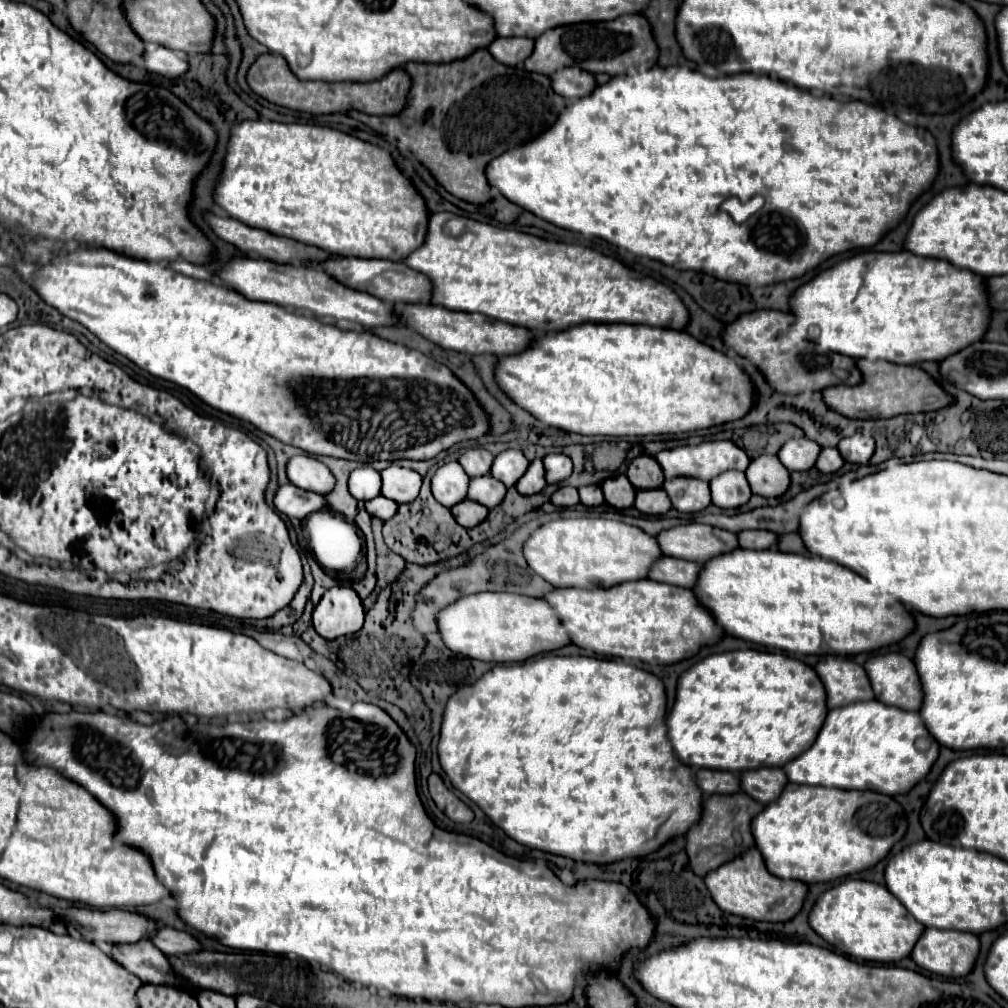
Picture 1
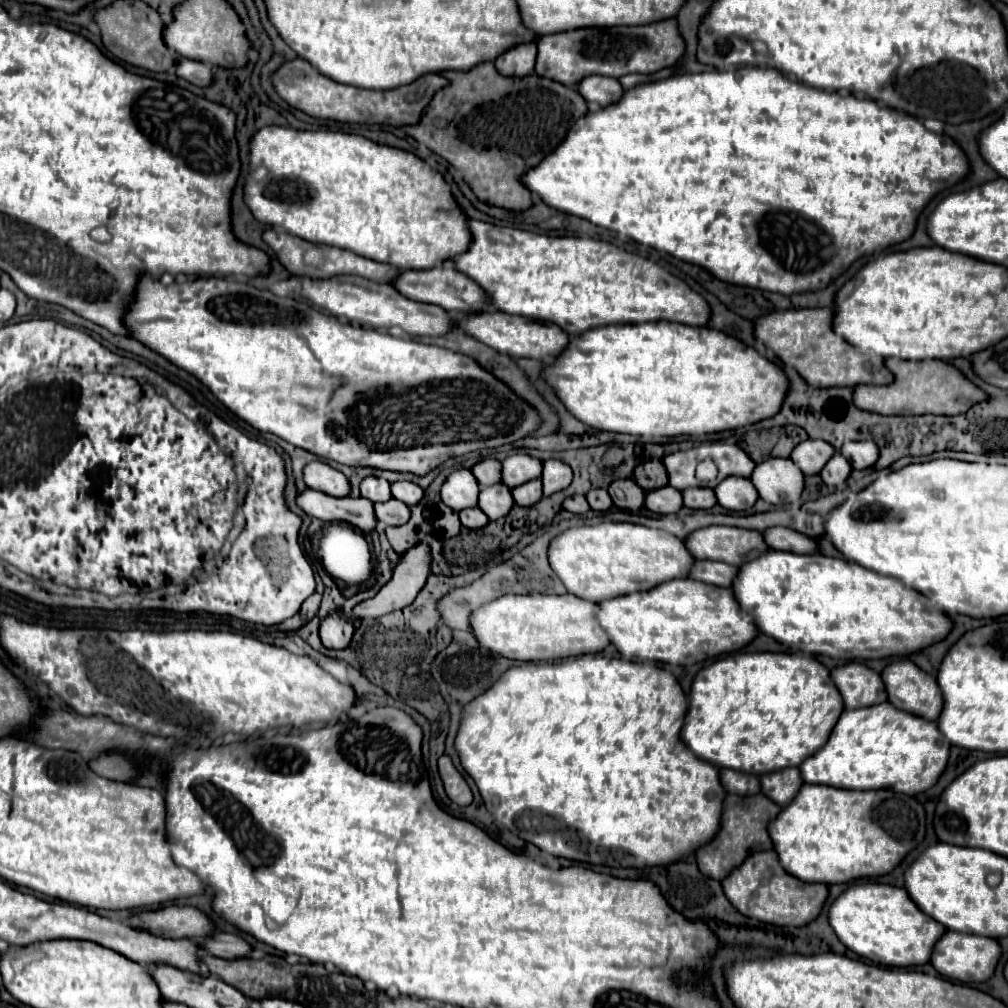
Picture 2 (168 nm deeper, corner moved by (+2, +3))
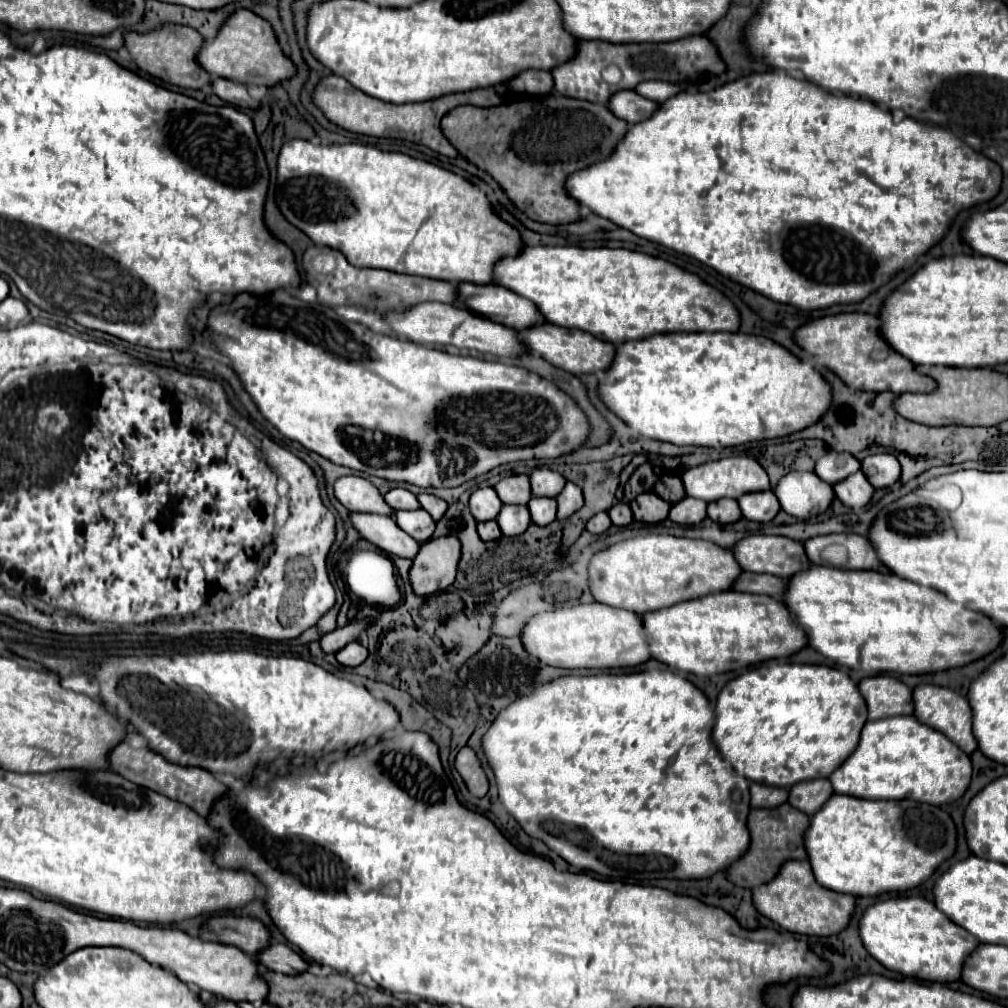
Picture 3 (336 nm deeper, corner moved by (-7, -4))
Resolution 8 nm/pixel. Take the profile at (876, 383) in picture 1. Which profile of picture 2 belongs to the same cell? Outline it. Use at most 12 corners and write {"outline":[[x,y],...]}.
{"outline":[[886,358],[888,386],[854,386],[882,416],[964,414],[986,394],[944,360]]}

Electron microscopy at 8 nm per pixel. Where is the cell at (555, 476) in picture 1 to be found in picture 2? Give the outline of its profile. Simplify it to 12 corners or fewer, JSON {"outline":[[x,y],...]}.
{"outline":[[544,460],[544,496],[572,482],[572,470],[562,460]]}

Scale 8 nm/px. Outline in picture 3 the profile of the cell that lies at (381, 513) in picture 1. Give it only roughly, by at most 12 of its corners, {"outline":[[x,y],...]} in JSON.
{"outline":[[423,509],[397,511],[395,523],[415,541],[429,541],[433,517]]}

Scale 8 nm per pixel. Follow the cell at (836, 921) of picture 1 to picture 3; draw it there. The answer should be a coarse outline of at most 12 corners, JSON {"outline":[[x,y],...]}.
{"outline":[[895,897],[859,923],[881,965],[959,981],[981,943],[931,901]]}

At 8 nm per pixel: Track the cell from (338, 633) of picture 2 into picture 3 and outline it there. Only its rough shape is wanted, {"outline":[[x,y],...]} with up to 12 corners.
{"outline":[[357,641],[345,645],[335,657],[345,667],[367,659],[367,649]]}

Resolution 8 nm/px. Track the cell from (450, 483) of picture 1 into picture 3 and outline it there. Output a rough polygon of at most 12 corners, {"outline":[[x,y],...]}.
{"outline":[[493,487],[473,491],[469,507],[477,521],[493,521],[503,503]]}

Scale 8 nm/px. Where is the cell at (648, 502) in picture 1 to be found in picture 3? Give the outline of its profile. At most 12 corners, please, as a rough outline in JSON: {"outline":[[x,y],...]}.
{"outline":[[685,497],[669,511],[679,525],[697,525],[707,503]]}

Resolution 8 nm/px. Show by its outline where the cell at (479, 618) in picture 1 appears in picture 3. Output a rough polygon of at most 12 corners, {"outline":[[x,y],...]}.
{"outline":[[603,603],[535,615],[525,649],[563,669],[649,661],[641,615]]}

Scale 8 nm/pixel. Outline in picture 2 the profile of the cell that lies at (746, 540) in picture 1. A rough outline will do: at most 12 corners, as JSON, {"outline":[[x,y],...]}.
{"outline":[[790,528],[762,532],[768,548],[796,554],[816,552],[816,542]]}

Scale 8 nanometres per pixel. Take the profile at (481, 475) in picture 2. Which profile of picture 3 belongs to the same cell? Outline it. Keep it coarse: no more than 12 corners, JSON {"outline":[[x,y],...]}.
{"outline":[[511,475],[495,485],[505,505],[527,505],[527,475]]}

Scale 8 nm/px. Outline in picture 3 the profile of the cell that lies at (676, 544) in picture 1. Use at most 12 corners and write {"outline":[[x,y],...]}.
{"outline":[[751,535],[733,547],[753,573],[793,577],[811,565],[803,541]]}

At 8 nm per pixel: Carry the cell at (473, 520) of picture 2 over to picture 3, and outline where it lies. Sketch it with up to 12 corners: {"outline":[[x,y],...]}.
{"outline":[[485,521],[477,525],[483,541],[501,539],[497,521]]}

